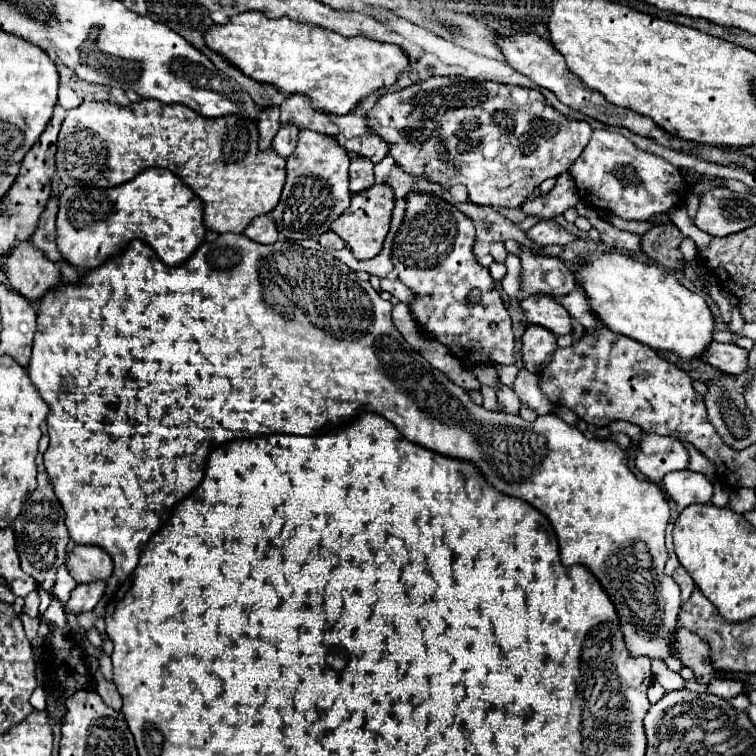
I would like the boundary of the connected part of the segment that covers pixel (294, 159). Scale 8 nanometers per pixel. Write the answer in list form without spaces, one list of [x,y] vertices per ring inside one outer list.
[[[308,129],[300,131],[298,145],[286,161],[288,177],[284,193],[272,211],[272,219],[286,239],[318,239],[322,233],[330,231],[330,225],[350,207],[348,165],[350,157],[334,137],[322,137]]]

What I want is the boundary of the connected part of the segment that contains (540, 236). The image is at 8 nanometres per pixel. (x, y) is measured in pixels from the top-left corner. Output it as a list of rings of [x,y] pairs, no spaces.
[[[538,221],[534,227],[526,231],[526,237],[532,239],[536,245],[564,245],[568,241],[574,241],[574,237],[556,221]]]

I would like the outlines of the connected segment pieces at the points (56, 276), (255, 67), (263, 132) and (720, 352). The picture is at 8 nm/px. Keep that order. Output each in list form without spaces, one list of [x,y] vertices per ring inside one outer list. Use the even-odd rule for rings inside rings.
[[[18,243],[16,249],[4,257],[4,267],[10,287],[30,303],[40,301],[50,289],[62,283],[60,263],[46,261],[32,243]]]
[[[246,11],[240,15],[232,15],[228,23],[214,25],[204,33],[206,47],[220,57],[224,57],[232,67],[240,69],[246,77],[258,81],[258,83],[270,83],[284,95],[306,95],[316,111],[334,113],[334,115],[346,115],[350,109],[354,109],[360,99],[364,99],[368,93],[390,87],[398,79],[398,75],[408,67],[408,57],[402,53],[400,47],[390,43],[378,43],[366,37],[342,37],[338,33],[312,27],[312,25],[294,25],[292,21],[286,21],[286,17],[278,21],[270,21],[268,17],[262,17],[262,13]]]
[[[262,109],[260,119],[258,119],[258,129],[260,129],[260,149],[270,149],[272,139],[276,137],[280,129],[280,111],[278,109]]]
[[[712,343],[702,353],[702,361],[720,369],[722,373],[742,373],[746,369],[748,351],[734,343]]]

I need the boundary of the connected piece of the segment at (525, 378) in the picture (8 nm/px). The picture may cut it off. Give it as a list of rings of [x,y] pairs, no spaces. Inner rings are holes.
[[[520,369],[514,383],[514,393],[520,397],[522,403],[526,403],[530,409],[534,409],[540,415],[548,415],[552,411],[552,401],[538,387],[538,375],[526,369]]]

